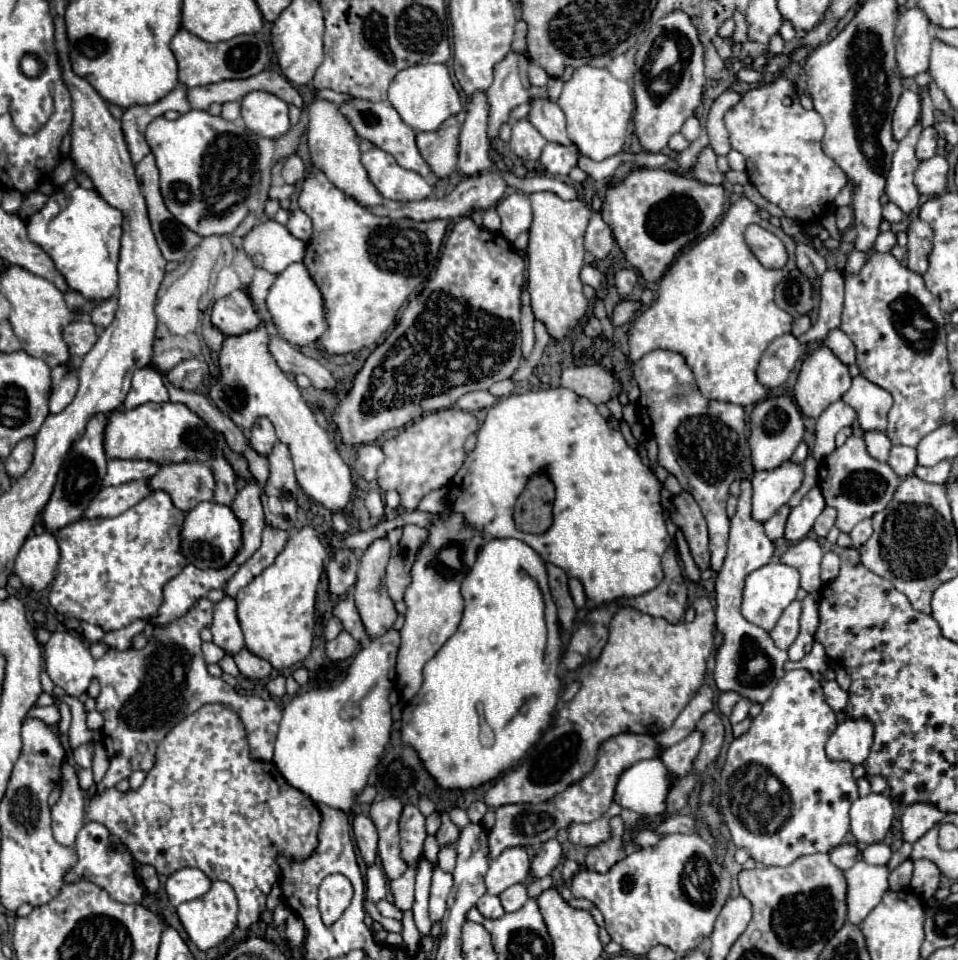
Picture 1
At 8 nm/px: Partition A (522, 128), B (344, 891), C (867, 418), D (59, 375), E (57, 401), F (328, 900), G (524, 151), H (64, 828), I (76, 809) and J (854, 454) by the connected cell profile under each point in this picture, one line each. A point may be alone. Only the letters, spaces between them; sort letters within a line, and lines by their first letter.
A G
B F
C
D E
H I
J

